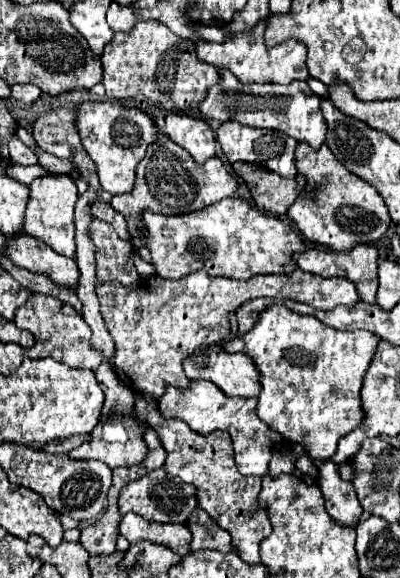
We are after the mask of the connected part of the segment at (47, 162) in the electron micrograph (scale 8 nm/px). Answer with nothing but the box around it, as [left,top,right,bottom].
[35,149,77,173]

